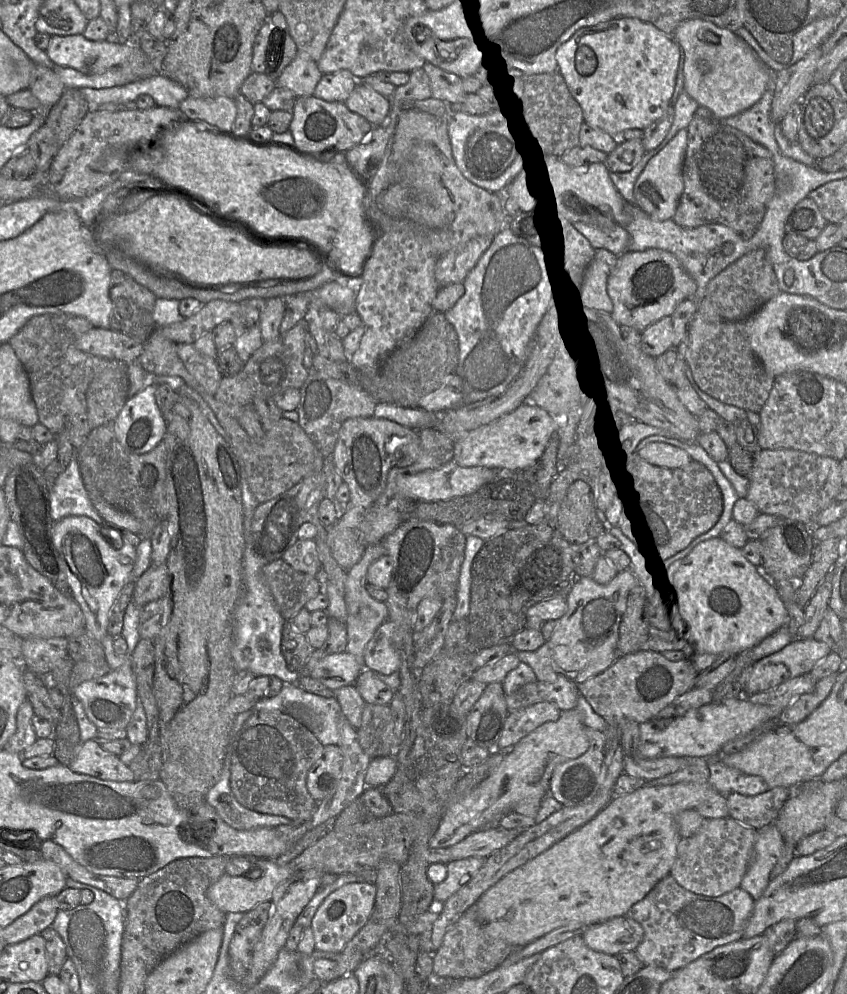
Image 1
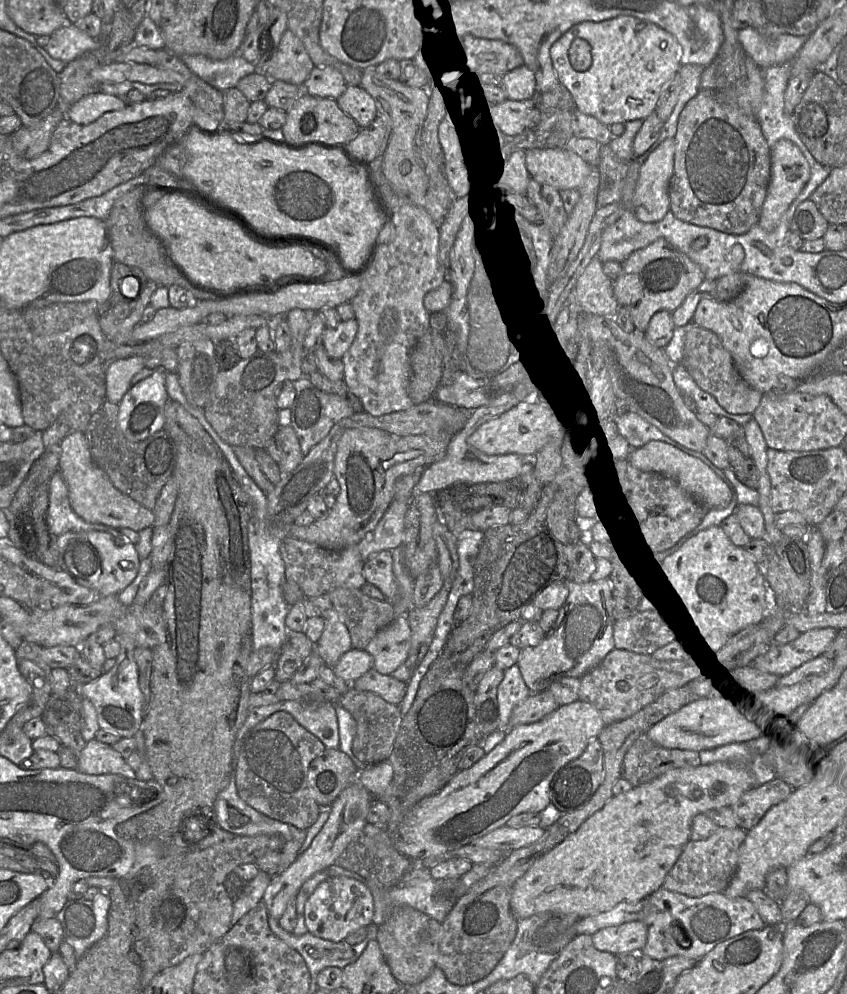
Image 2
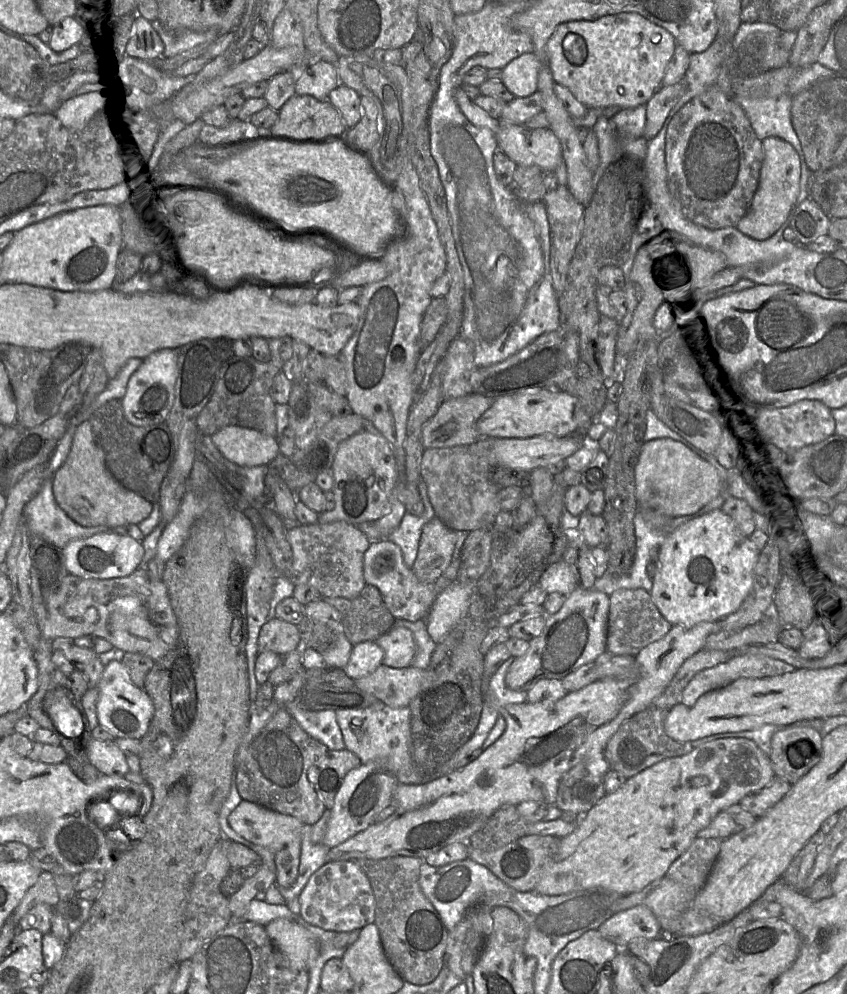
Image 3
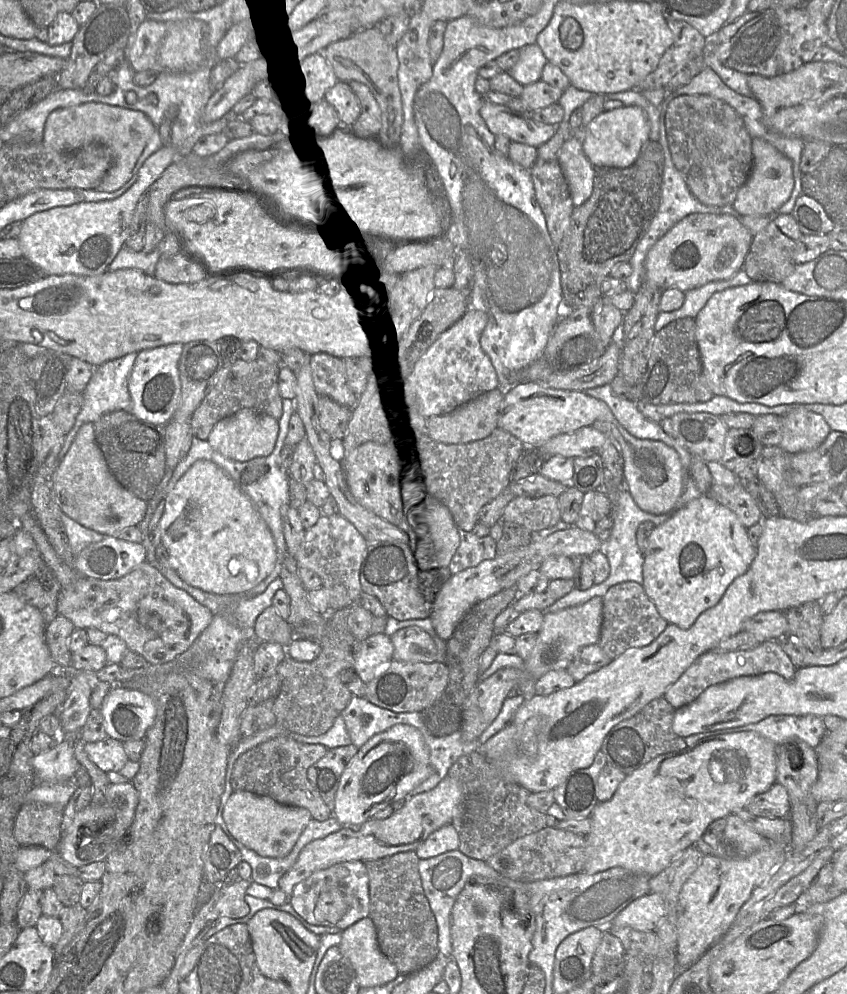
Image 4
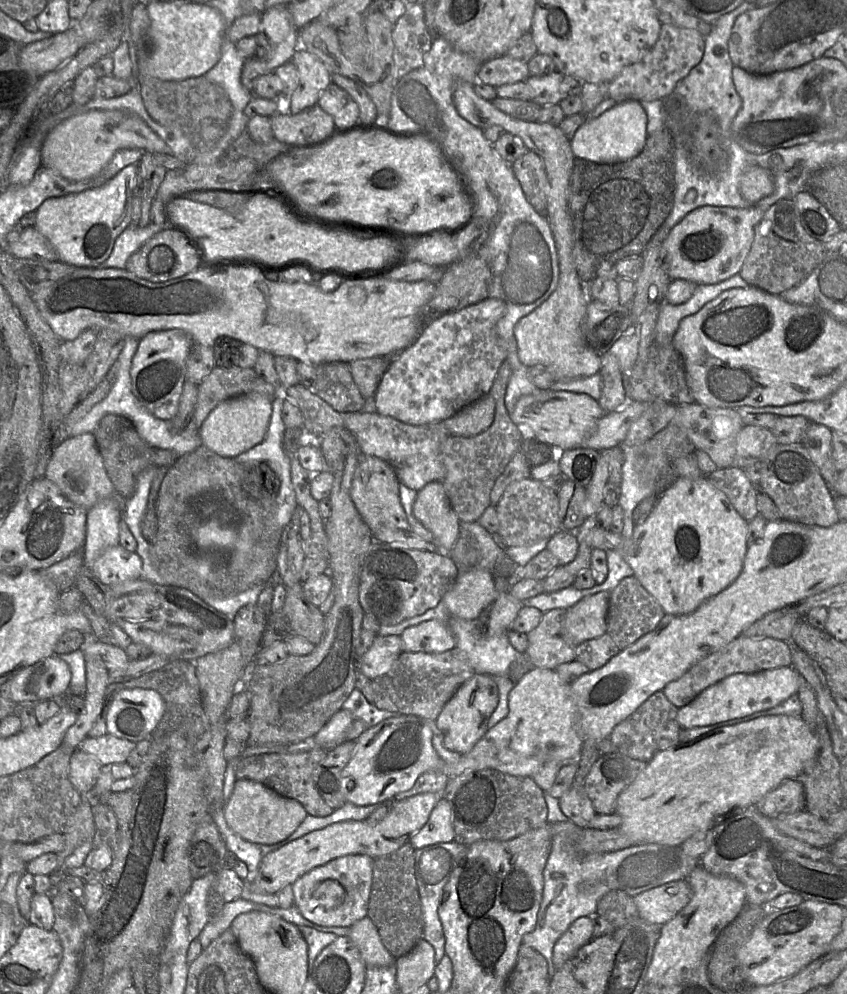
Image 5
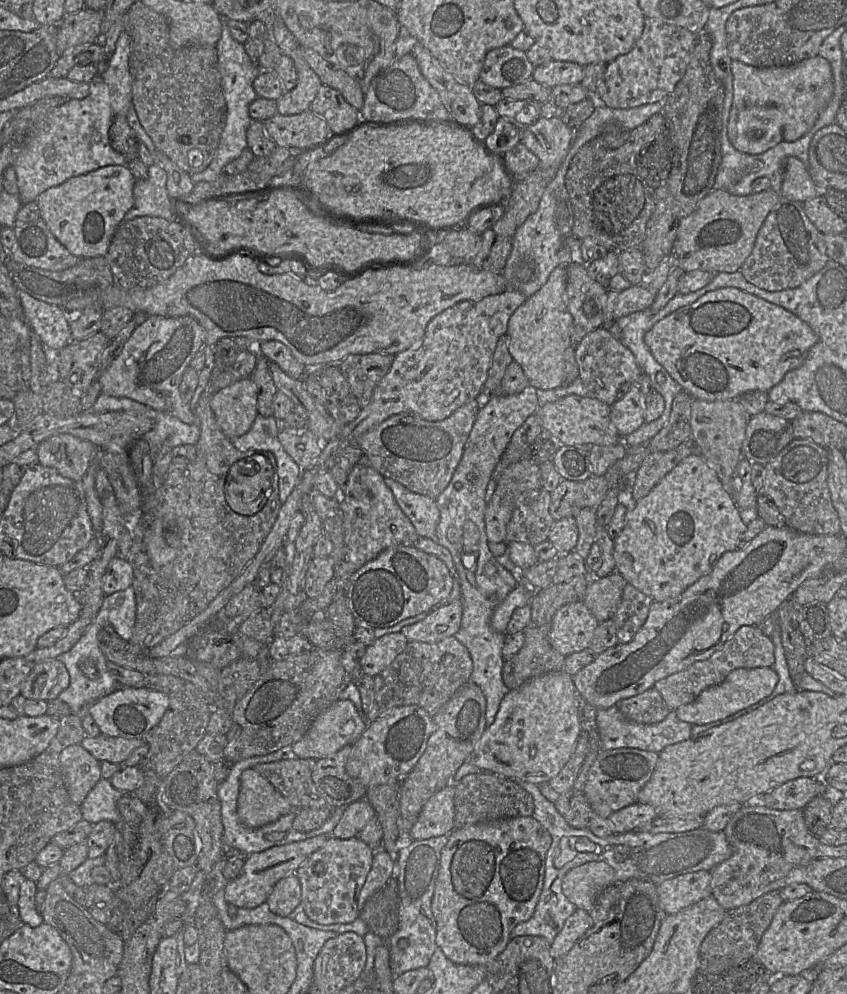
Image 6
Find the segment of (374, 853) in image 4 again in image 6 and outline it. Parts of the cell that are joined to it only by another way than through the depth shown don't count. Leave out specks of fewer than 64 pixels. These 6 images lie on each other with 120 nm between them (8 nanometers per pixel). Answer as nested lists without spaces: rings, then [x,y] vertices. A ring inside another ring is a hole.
[[[319,835],[303,841],[271,847],[245,857],[244,866],[238,877],[228,881],[224,896],[228,904],[237,908],[255,908],[266,902],[275,884],[296,870],[316,850],[321,848],[331,835]]]

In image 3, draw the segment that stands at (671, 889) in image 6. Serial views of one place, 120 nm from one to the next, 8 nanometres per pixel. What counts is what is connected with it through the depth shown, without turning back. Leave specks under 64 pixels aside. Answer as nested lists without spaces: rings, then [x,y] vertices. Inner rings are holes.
[[[637,905],[614,914],[597,930],[605,939],[622,949],[633,940],[655,939],[661,935],[658,919],[645,905]]]

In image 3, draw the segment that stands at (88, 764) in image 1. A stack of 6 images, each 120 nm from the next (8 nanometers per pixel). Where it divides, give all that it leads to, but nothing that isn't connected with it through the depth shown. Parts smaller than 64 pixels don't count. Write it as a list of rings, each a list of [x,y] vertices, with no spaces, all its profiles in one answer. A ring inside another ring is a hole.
[[[90,739],[87,744],[87,756],[100,774],[124,776],[130,772],[127,757],[114,741]]]

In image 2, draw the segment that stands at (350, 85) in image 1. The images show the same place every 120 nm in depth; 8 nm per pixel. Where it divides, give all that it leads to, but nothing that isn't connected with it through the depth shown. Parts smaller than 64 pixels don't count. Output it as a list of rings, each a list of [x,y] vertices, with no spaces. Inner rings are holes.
[[[315,66],[303,84],[303,91],[312,96],[337,100],[347,86],[338,69],[331,66]]]

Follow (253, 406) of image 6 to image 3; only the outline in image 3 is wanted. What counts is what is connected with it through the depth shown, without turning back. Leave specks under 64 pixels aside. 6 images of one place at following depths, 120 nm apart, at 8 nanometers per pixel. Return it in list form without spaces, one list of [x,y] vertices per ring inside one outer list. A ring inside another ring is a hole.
[[[226,426],[211,440],[224,458],[241,467],[269,466],[279,454],[275,437],[251,428]]]

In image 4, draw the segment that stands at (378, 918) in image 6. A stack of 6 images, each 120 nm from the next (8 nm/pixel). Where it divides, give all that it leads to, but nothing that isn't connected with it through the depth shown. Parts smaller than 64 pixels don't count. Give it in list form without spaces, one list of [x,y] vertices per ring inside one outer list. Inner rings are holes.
[[[415,851],[400,852],[382,859],[365,862],[369,878],[370,914],[377,930],[382,953],[395,964],[402,976],[415,973],[433,962],[439,954],[438,926],[424,893],[419,873],[420,858]]]

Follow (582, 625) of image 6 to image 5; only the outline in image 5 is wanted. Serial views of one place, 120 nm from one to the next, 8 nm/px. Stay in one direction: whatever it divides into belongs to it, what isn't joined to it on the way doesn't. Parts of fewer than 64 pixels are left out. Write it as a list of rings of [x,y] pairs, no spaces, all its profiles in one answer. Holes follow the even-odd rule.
[[[567,609],[545,612],[538,626],[527,634],[525,654],[536,668],[555,670],[560,664],[576,659],[576,647],[565,642],[561,635],[562,621]]]

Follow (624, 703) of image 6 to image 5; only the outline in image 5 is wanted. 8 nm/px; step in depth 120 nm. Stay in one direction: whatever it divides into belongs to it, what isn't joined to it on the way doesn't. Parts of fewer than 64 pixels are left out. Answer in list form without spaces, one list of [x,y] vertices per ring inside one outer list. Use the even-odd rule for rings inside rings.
[[[662,691],[652,694],[634,713],[613,728],[609,739],[616,752],[647,763],[657,752],[680,744],[681,727],[677,721],[678,710],[679,708],[674,706]]]

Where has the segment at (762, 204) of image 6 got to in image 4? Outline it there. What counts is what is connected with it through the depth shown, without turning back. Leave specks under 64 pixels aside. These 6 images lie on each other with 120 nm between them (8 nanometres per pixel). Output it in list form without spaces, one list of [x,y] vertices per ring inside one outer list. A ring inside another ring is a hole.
[[[693,213],[676,223],[649,250],[644,268],[644,280],[666,290],[677,288],[683,292],[713,281],[726,280],[743,268],[753,234],[730,214]]]

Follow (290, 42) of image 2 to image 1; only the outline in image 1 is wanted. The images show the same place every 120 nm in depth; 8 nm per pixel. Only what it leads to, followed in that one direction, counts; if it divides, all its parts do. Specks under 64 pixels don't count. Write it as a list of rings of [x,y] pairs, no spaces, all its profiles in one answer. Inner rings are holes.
[[[298,51],[295,58],[282,70],[277,85],[291,90],[296,97],[311,96],[322,77],[317,62],[308,54]]]

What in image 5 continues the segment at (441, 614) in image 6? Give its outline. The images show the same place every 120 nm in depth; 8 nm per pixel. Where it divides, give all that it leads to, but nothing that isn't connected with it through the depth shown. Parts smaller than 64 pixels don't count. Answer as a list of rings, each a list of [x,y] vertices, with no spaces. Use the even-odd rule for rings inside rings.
[[[435,619],[406,628],[400,637],[402,652],[442,653],[456,645],[447,623]]]

